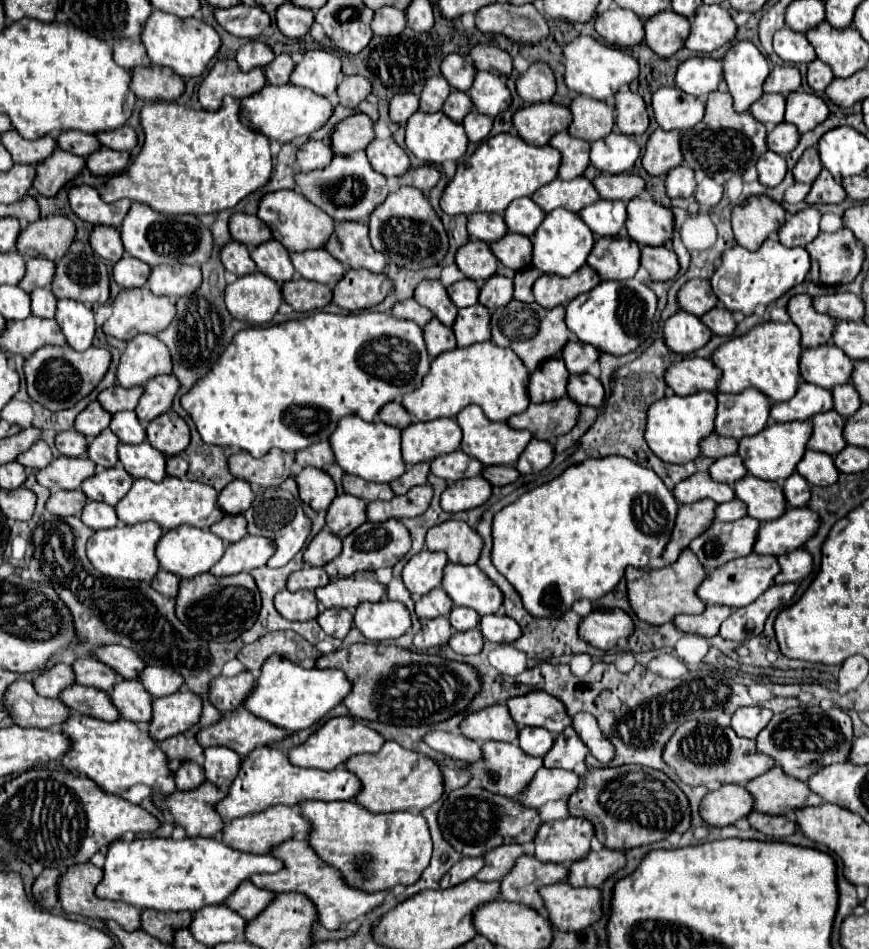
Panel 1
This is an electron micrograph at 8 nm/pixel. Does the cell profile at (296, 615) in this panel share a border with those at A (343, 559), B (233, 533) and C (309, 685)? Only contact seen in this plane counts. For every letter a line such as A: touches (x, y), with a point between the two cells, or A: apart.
A: apart
B: apart
C: apart

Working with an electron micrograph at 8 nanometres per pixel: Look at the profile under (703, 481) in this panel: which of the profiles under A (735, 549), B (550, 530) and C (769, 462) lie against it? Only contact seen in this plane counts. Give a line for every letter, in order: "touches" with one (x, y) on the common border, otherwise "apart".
A: apart
B: touches (675, 497)
C: apart

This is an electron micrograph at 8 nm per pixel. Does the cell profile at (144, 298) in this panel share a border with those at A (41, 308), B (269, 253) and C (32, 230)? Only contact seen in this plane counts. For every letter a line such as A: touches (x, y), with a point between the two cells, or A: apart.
A: apart
B: apart
C: apart

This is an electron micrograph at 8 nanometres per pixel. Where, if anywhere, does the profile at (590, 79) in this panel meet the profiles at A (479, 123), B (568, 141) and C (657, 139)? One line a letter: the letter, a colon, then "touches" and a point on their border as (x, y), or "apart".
A: apart
B: apart
C: apart

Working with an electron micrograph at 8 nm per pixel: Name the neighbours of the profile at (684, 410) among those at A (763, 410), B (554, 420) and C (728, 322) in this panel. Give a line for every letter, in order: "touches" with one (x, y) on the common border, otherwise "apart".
A: touches (715, 412)
B: apart
C: apart

